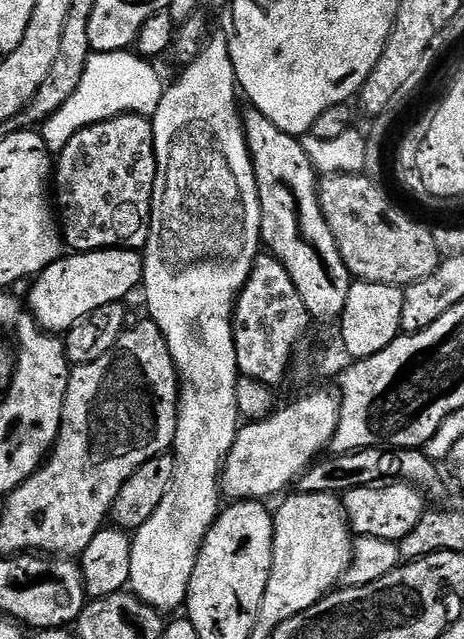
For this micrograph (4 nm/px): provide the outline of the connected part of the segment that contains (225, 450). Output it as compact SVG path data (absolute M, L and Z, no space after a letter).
M212 32L206 47L197 55L197 59L182 70L183 73L175 82L168 84L163 90L163 98L157 107L154 117L151 118L153 127L153 139L155 140L155 158L157 159L157 175L153 187L153 203L151 204L151 226L147 243L141 250L143 258L143 283L141 294L147 300L146 316L165 335L165 343L169 347L169 355L175 364L175 370L179 373L179 414L177 415L177 431L175 432L175 444L173 456L175 458L175 470L173 471L173 483L169 483L169 491L165 491L165 499L161 499L161 507L145 519L140 529L134 530L131 539L131 580L129 582L130 592L141 598L146 605L152 605L154 609L168 611L184 604L189 591L189 583L193 575L193 567L199 558L199 552L203 541L209 535L213 523L219 518L221 512L221 474L223 464L227 461L229 451L237 439L241 428L241 414L237 407L237 383L240 379L239 364L237 363L237 351L235 350L235 300L239 292L245 287L245 283L251 274L251 268L255 258L261 252L261 203L257 191L257 179L255 168L251 162L251 152L245 139L243 130L243 119L241 116L241 105L235 102L237 97L237 82L235 80L235 68L231 52L227 46L229 40L226 32Z

